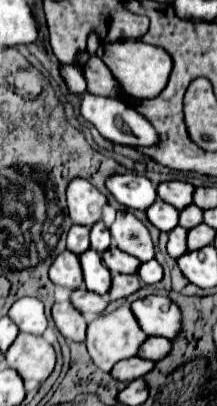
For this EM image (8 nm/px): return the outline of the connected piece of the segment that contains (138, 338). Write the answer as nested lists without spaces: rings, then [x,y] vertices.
[[[128,303],[120,305],[116,311],[96,317],[90,325],[88,325],[88,333],[86,333],[86,345],[88,345],[88,353],[92,357],[92,361],[102,369],[102,371],[112,371],[112,367],[118,361],[136,357],[142,343],[148,339],[148,335],[140,329],[132,309]]]

